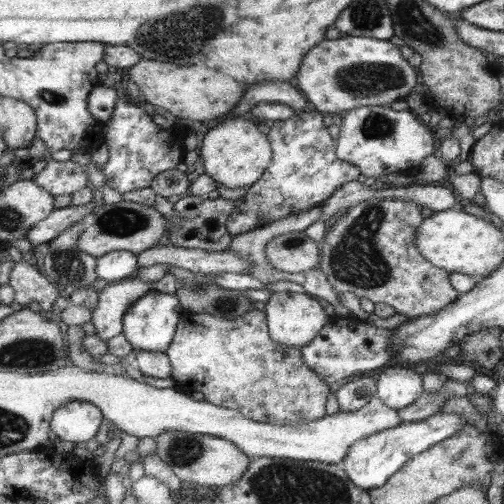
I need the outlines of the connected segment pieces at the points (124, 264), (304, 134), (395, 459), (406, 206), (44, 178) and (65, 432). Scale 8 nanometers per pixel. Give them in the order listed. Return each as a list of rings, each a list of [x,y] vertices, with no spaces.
[[[120,250],[97,258],[95,271],[97,278],[109,283],[122,281],[132,276],[132,272],[138,268],[136,254],[131,251]]]
[[[296,111],[288,120],[274,121],[268,138],[274,149],[274,160],[266,172],[241,198],[239,206],[229,214],[225,227],[232,235],[268,226],[294,213],[320,205],[343,184],[357,180],[358,167],[344,162],[336,153],[337,140],[328,134],[322,122],[322,113],[316,111]]]
[[[436,413],[426,417],[423,421],[408,422],[385,430],[382,433],[373,434],[371,437],[363,438],[351,448],[351,452],[340,463],[346,471],[348,479],[355,486],[370,491],[372,488],[383,486],[388,478],[410,461],[412,457],[420,455],[421,452],[436,446],[442,440],[450,438],[459,428],[468,425],[460,415],[456,413]]]
[[[372,198],[350,207],[319,243],[322,260],[319,268],[327,275],[330,286],[338,295],[349,292],[359,299],[368,298],[376,305],[384,303],[406,317],[426,317],[436,314],[454,302],[460,294],[452,288],[450,271],[442,270],[420,255],[416,243],[418,228],[424,222],[418,202],[411,199]]]
[[[46,155],[46,166],[37,175],[31,175],[44,190],[54,196],[72,194],[87,186],[87,173],[71,159],[65,162]]]
[[[70,401],[56,409],[50,429],[66,442],[86,443],[94,438],[102,424],[102,411],[92,402]]]

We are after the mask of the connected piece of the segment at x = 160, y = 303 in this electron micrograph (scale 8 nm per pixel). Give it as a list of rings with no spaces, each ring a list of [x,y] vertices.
[[[149,292],[140,297],[123,317],[122,334],[125,334],[128,342],[132,344],[133,350],[165,353],[175,338],[175,330],[184,313],[176,294]]]

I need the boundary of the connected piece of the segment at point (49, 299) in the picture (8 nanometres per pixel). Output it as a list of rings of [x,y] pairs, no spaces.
[[[22,260],[14,264],[9,274],[9,284],[15,290],[14,302],[19,307],[38,302],[43,310],[51,310],[58,298],[58,289],[42,272],[36,260]]]

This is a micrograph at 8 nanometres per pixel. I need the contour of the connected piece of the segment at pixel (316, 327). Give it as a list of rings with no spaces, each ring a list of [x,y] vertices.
[[[274,292],[265,302],[264,310],[267,313],[267,325],[271,337],[284,346],[294,348],[302,348],[310,344],[326,328],[328,322],[328,316],[324,308],[318,304],[318,300],[306,296],[306,293]]]

